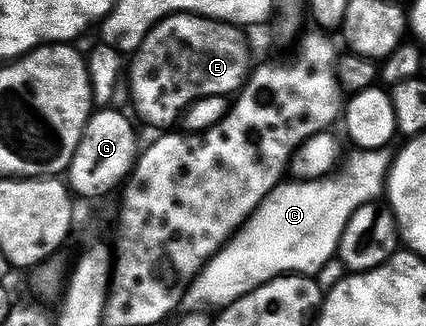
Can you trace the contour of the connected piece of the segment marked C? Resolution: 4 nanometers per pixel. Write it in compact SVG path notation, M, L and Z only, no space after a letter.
M366 149L354 152L345 174L338 181L295 181L286 180L277 185L263 199L263 203L249 216L248 221L229 238L229 242L217 252L209 264L194 279L191 293L201 301L210 301L216 307L233 305L239 299L251 295L259 287L286 275L317 275L317 272L338 256L341 236L347 223L359 211L359 207L382 200L387 189L389 171L393 167L394 154L389 149Z

